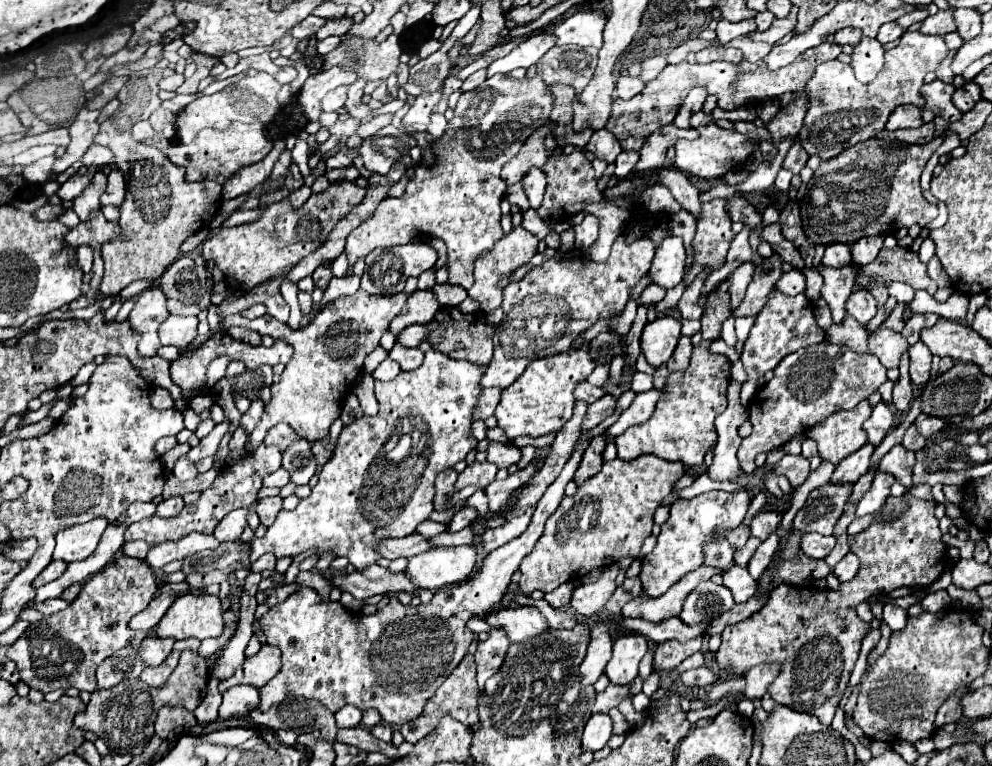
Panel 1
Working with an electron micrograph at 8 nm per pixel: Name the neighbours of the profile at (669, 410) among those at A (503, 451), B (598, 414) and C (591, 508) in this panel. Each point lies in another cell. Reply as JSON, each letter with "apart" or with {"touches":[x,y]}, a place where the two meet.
{"A":"apart","B":"apart","C":{"touches":[657,457]}}

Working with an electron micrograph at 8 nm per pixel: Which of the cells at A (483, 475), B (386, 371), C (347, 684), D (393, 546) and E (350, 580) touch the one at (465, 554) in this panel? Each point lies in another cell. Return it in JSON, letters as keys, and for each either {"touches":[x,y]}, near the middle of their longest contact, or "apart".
{"A":"apart","B":"apart","C":{"touches":[459,582]},"D":{"touches":[419,552]},"E":{"touches":[411,580]}}

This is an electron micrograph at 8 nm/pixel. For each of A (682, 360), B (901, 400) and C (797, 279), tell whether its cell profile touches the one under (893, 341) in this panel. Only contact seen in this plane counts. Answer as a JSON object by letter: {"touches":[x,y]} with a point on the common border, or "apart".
{"A":"apart","B":{"touches":[900,357]},"C":"apart"}

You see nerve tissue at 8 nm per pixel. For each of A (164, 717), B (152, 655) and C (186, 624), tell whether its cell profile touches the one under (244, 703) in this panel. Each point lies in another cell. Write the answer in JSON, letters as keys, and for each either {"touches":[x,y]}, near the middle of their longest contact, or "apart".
{"A":"apart","B":"apart","C":"apart"}

